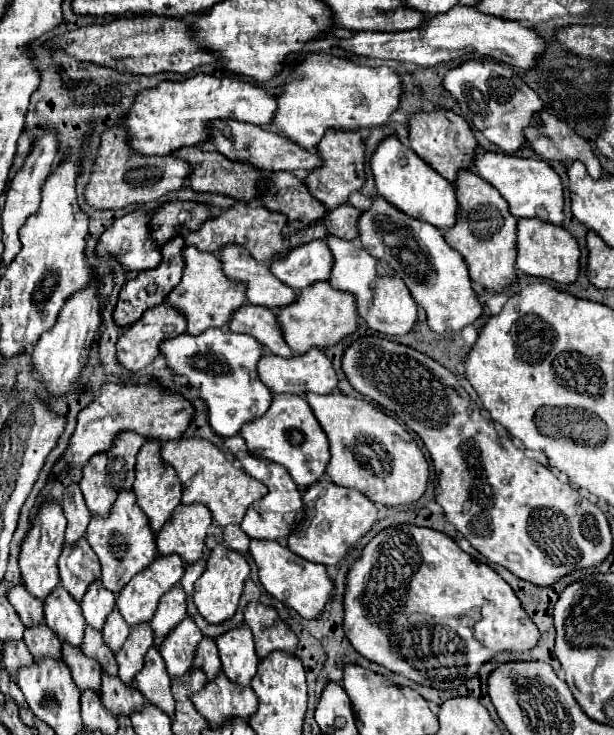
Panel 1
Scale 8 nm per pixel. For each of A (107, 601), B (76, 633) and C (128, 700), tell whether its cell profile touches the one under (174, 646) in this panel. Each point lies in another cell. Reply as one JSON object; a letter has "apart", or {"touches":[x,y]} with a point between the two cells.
{"A":"apart","B":"apart","C":"apart"}

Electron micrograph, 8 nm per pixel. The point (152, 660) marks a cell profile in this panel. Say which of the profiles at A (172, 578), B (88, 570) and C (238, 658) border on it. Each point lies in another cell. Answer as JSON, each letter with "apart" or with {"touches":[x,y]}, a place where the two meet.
{"A":"apart","B":"apart","C":"apart"}

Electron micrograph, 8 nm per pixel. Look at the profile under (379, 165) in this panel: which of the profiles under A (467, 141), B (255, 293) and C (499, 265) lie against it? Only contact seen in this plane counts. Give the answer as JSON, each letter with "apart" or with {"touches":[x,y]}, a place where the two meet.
{"A":{"touches":[429,165]},"B":"apart","C":{"touches":[457,207]}}

